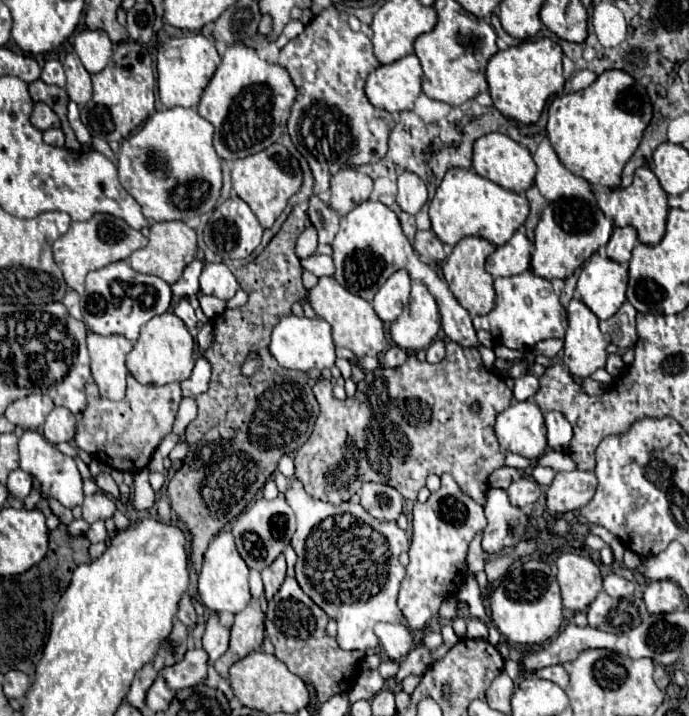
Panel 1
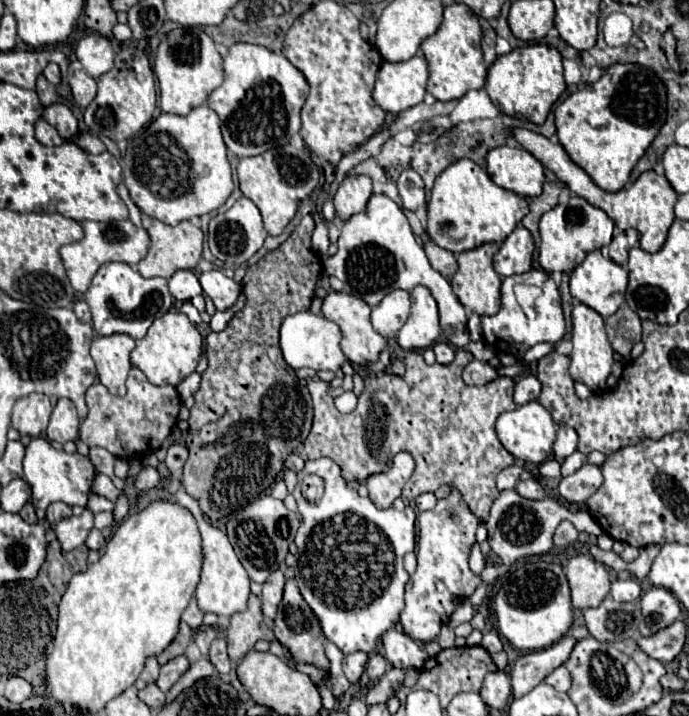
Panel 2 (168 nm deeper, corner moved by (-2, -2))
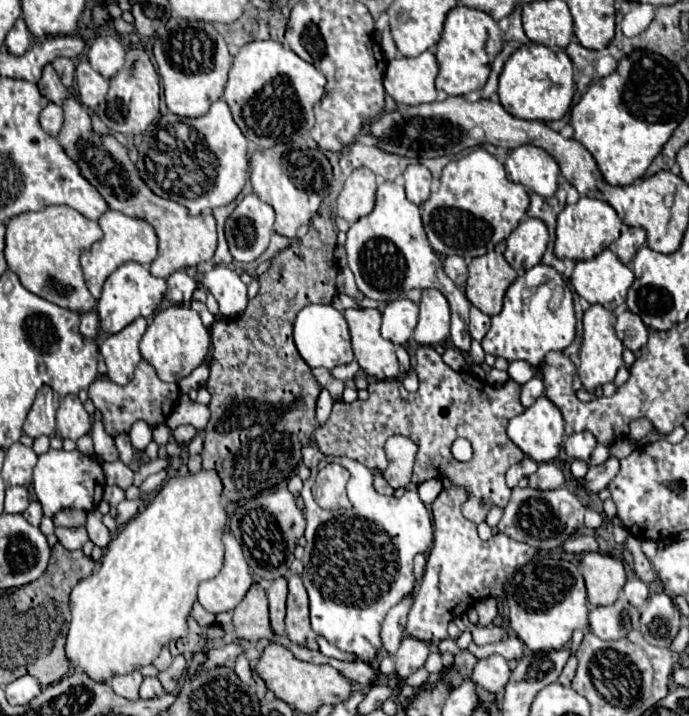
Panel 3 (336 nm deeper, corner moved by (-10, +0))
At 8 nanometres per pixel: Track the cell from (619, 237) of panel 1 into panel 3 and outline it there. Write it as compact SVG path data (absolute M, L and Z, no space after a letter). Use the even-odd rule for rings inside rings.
M623 227L621 237L615 241L615 253L625 265L629 265L637 253L637 249L643 245L645 245L645 229Z

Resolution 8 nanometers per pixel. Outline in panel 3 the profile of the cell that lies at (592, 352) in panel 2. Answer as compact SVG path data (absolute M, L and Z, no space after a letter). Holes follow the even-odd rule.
M591 305L587 311L585 311L585 317L583 317L583 345L581 345L581 351L579 351L579 369L577 369L577 375L583 383L583 389L593 393L597 387L609 383L615 379L615 373L617 369L623 365L623 343L617 339L615 335L615 315L605 309L603 305Z

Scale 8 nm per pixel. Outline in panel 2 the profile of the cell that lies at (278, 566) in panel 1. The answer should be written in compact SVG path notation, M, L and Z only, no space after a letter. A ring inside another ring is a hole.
M279 569L273 571L269 579L263 583L261 601L263 601L263 613L269 619L273 619L277 613L277 605L281 603L281 595L283 595L283 585L285 585L285 577Z

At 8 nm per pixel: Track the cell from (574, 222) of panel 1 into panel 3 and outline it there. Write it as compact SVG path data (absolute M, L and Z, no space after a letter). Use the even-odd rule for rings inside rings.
M581 197L575 205L567 205L557 217L555 257L557 259L573 259L573 261L593 259L619 237L621 225L623 223L611 205L607 205L605 201L599 201L599 199Z

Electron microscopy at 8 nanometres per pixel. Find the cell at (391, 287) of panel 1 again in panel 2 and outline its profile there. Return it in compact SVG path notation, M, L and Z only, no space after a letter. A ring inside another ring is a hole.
M393 291L383 297L383 301L373 309L371 323L377 333L385 339L397 337L399 329L407 321L409 315L409 291Z

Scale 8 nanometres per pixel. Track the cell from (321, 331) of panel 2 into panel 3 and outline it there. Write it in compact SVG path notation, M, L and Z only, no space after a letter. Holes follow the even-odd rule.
M307 305L297 313L295 327L293 327L293 337L299 355L309 367L325 367L333 369L339 365L347 365L353 361L353 351L351 351L351 337L349 337L349 327L343 315L333 307L333 305Z

